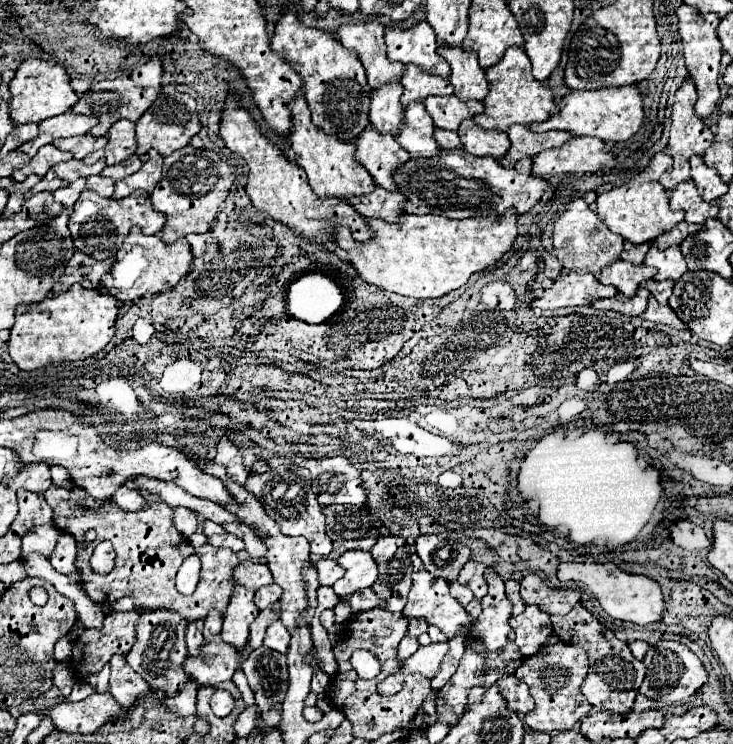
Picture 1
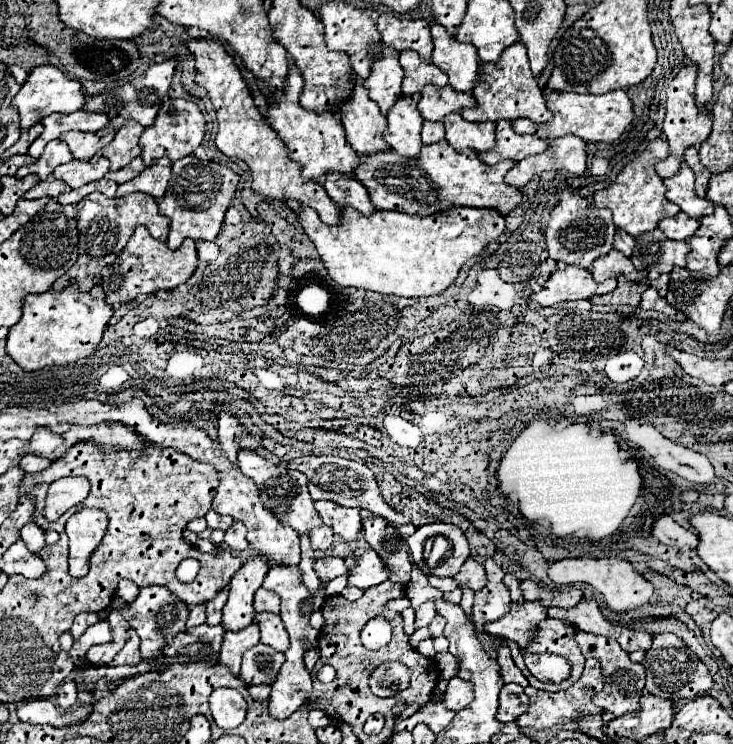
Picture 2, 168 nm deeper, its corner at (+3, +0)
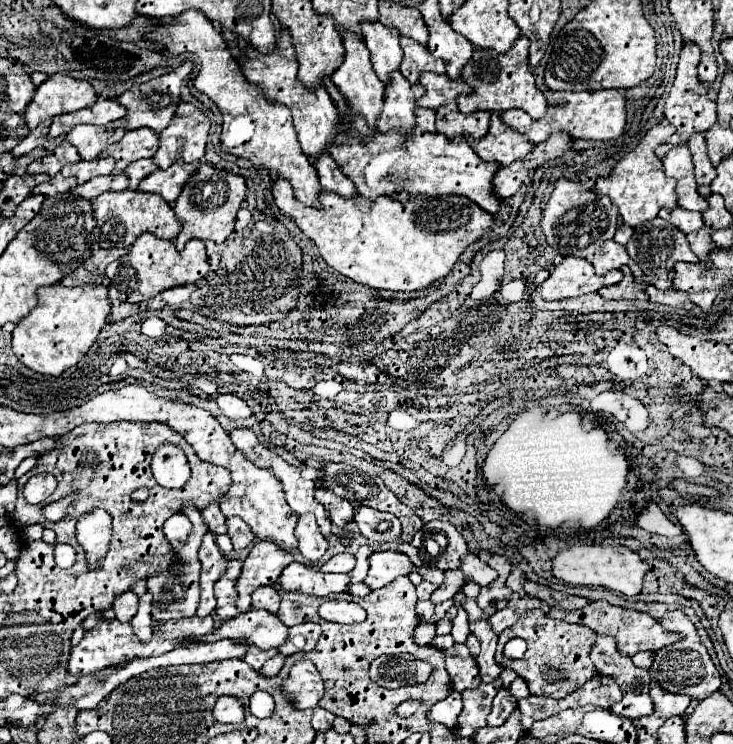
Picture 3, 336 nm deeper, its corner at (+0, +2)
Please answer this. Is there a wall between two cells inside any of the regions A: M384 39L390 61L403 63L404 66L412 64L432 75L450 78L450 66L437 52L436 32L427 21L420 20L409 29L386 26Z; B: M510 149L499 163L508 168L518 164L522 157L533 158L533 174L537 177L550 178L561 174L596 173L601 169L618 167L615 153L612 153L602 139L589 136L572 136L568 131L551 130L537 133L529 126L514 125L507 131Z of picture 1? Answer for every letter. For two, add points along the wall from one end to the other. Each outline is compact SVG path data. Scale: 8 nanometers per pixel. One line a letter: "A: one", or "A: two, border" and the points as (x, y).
A: one
B: two, border (573, 138), (570, 138), (560, 146), (545, 148), (532, 157)

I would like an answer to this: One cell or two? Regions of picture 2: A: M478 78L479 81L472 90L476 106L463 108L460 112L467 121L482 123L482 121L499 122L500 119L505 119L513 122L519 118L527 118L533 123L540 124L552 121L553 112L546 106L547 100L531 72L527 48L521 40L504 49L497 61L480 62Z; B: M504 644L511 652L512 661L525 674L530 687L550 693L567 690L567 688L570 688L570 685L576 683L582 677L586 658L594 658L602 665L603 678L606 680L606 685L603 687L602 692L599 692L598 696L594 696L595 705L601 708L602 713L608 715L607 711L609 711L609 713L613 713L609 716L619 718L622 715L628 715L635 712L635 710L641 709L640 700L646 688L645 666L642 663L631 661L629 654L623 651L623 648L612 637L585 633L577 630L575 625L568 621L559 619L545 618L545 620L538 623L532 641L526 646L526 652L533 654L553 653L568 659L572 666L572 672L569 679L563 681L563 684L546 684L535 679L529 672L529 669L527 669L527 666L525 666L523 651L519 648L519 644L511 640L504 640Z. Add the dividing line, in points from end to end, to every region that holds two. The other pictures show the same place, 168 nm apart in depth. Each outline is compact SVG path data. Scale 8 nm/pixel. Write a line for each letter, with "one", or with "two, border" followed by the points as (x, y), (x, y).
A: one
B: two, border (577, 630), (575, 639), (580, 651), (586, 657)

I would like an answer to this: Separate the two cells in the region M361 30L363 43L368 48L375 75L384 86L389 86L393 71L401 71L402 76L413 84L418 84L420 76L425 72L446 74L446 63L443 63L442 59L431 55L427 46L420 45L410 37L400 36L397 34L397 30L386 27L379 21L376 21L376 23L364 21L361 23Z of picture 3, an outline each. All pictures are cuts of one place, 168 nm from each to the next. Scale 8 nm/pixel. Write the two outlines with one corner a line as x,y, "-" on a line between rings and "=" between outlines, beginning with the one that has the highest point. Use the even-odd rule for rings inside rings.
376,21
361,23
363,43
370,54
375,75
384,86
389,86
393,71
399,71
403,51
400,46
400,35
397,30
386,27
=
400,36
400,46
403,59
399,71
409,83
418,84
420,76
425,72
446,74
446,63
431,55
427,46
404,36

